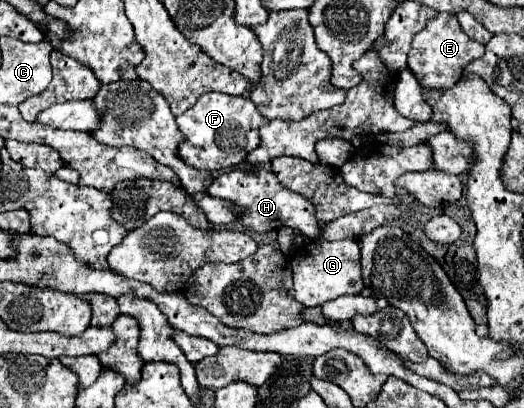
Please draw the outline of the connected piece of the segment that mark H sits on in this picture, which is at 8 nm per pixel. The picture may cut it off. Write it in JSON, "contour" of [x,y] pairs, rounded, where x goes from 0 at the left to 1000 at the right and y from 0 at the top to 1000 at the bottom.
{"contour":[[[498,412],[498,417],[429,422],[418,436],[410,436],[410,446],[399,456],[399,475],[410,485],[441,490],[452,505],[468,510],[460,544],[483,569],[517,569],[517,564],[532,564],[536,554],[552,554],[590,583],[609,578],[613,559],[601,539],[601,505],[586,485],[578,485],[574,475],[548,466],[517,417]]]}

